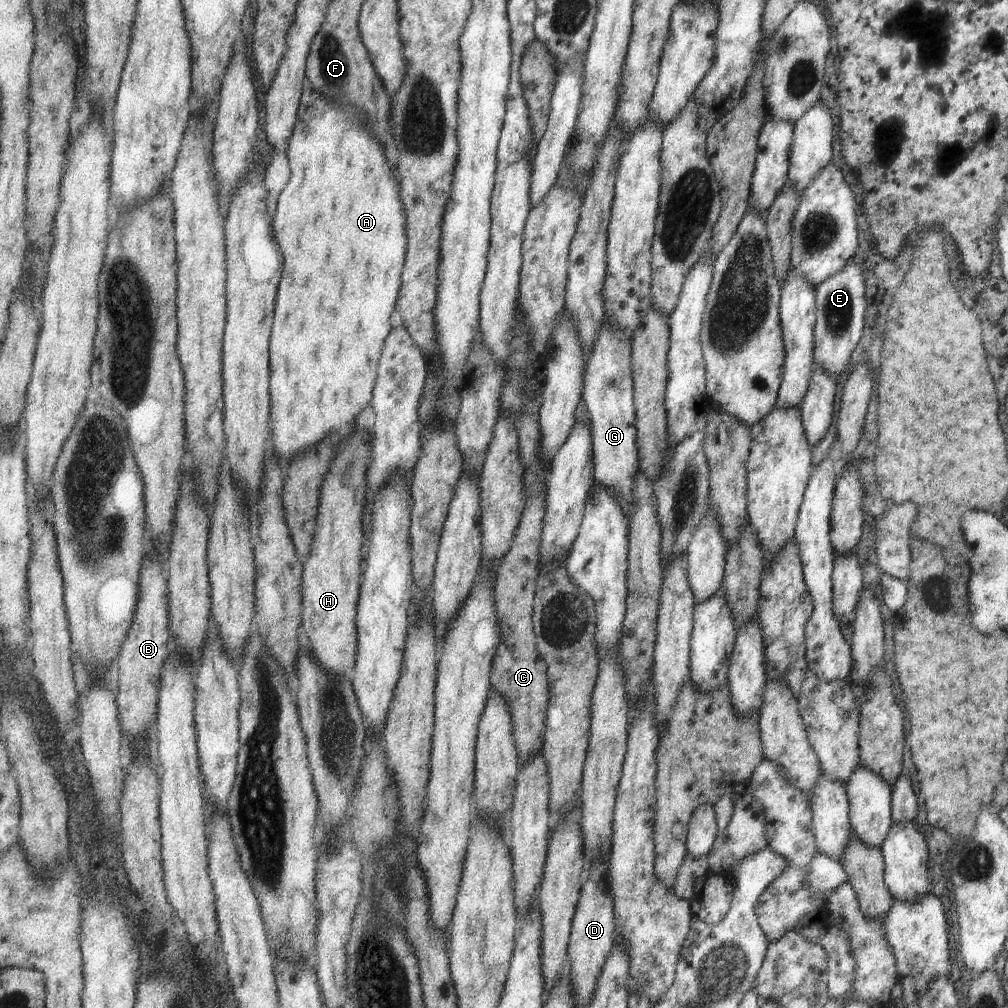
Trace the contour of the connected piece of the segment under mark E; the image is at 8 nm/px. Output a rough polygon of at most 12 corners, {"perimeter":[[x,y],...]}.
{"perimeter":[[851,258],[815,286],[812,362],[835,380],[865,330]]}

